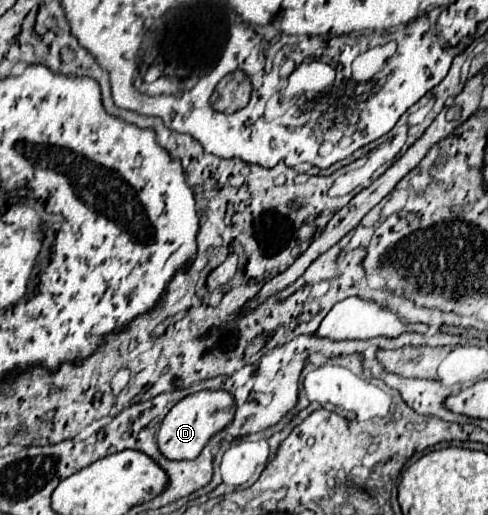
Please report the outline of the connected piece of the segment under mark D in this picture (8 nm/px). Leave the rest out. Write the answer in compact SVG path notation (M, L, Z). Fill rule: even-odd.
M196 391L186 395L182 401L178 401L170 413L164 417L160 429L158 429L158 447L166 459L182 461L182 459L196 459L204 445L222 429L226 429L236 415L236 401L228 391Z

